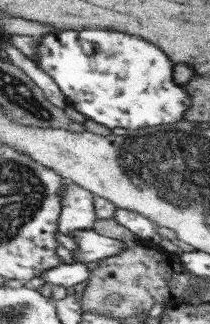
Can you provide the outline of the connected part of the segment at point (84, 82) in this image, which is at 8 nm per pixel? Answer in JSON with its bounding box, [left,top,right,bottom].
[36,29,192,130]

